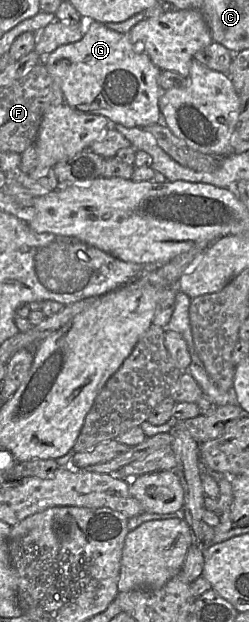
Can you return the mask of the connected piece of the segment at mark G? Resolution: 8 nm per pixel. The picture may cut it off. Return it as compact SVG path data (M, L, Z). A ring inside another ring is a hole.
M93 21L81 40L59 46L44 58L42 63L59 84L65 103L73 110L85 114L103 115L127 128L144 128L158 123L161 116L159 108L161 88L158 84L161 70L153 64L146 53L141 51L140 47L131 42L129 35L115 32L105 24Z

